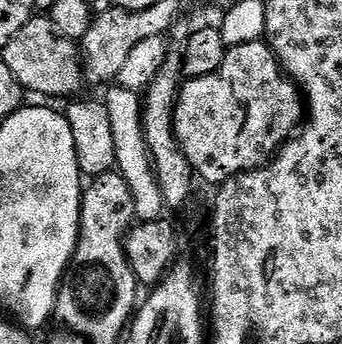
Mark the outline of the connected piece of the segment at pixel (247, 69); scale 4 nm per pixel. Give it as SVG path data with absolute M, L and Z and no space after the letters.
M266 41L246 43L230 48L225 61L221 61L221 69L209 73L209 77L188 79L180 86L175 102L175 139L192 172L205 182L218 185L243 171L255 171L270 163L280 146L296 134L304 119L305 101L301 92L284 75L271 46Z

